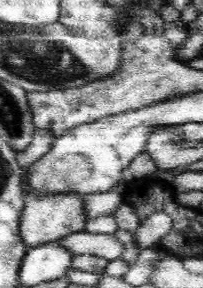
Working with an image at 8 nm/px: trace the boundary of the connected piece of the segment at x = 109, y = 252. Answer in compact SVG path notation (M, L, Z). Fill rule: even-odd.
M80 231L57 240L58 245L68 249L74 255L98 255L110 261L122 256L123 243L116 239L114 233L102 234Z

